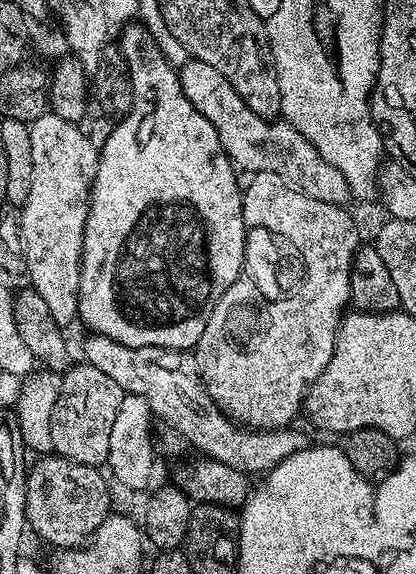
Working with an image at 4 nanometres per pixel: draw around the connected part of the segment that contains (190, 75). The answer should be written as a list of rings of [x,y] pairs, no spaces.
[[[191,58],[178,67],[178,72],[179,83],[189,104],[193,104],[193,108],[197,108],[213,128],[217,128],[223,150],[240,171],[247,170],[251,174],[273,172],[297,192],[305,192],[305,196],[313,196],[313,200],[325,200],[325,204],[346,207],[347,201],[352,201],[353,195],[345,176],[323,159],[321,152],[317,152],[317,148],[297,132],[297,128],[282,120],[257,116],[257,112],[237,96],[229,80],[213,68],[213,64]]]

